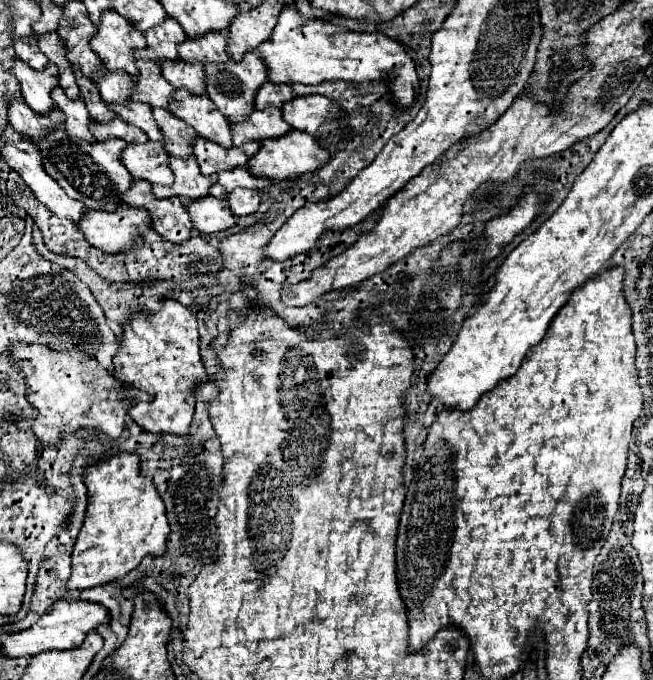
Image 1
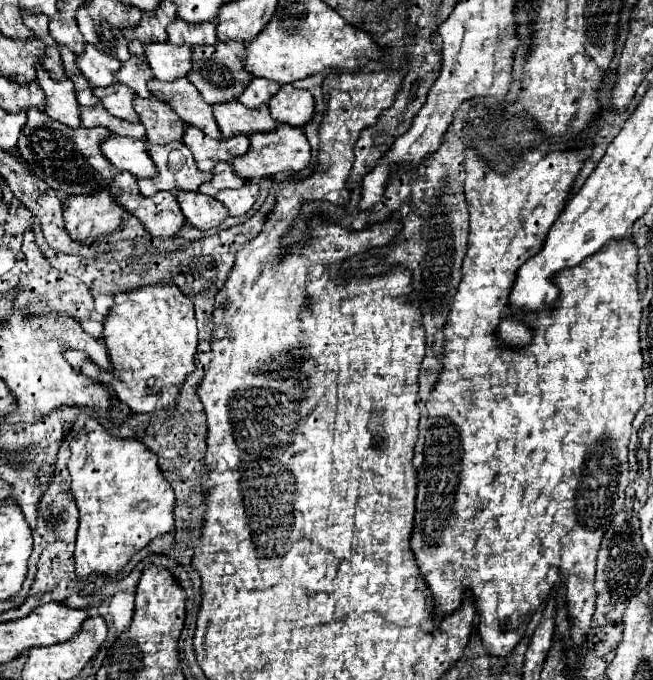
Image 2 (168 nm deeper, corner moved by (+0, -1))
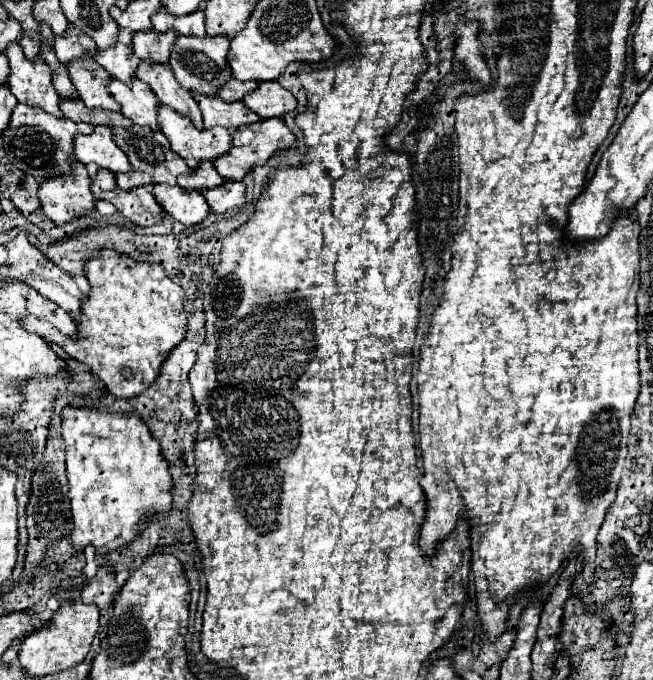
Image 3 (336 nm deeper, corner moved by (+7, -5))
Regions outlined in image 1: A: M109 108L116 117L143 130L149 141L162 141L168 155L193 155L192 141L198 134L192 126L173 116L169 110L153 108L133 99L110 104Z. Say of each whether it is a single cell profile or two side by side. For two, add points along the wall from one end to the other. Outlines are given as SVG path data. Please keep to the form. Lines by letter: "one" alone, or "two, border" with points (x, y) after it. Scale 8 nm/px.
A: two, border (153, 108), (151, 115), (162, 134), (162, 140)

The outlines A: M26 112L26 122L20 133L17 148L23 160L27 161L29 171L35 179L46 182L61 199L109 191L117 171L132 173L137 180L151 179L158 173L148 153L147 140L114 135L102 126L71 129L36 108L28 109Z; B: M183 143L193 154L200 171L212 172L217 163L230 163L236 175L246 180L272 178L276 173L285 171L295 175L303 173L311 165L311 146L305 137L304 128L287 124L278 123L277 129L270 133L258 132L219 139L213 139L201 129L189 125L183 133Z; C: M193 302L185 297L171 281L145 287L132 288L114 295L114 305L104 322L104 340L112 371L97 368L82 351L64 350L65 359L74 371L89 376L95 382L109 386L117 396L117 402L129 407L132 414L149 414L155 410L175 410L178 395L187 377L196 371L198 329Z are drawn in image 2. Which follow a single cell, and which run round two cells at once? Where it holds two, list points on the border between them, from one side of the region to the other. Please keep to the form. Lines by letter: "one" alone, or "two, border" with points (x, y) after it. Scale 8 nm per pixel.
A: two, border (114, 135), (109, 136), (99, 148), (117, 170)
B: two, border (248, 135), (248, 149), (230, 163)
C: one

